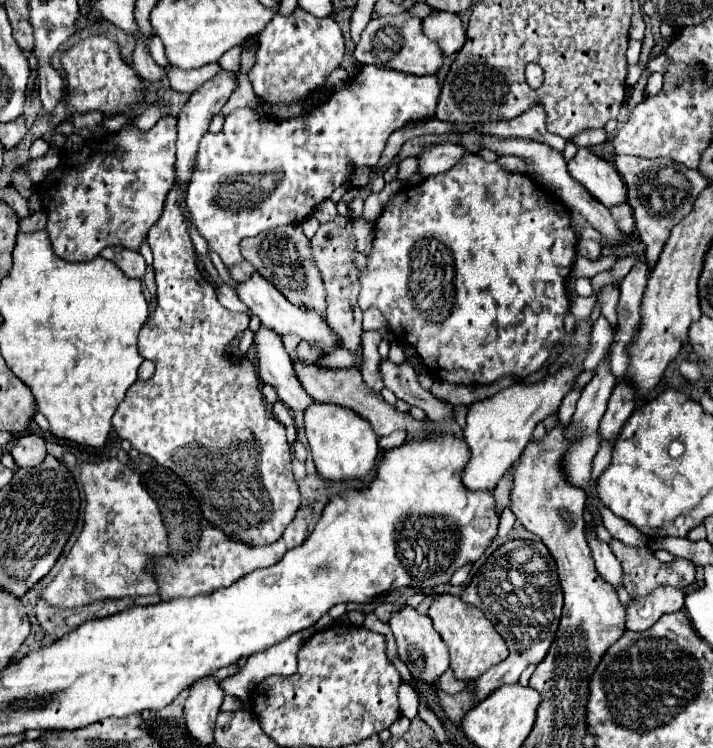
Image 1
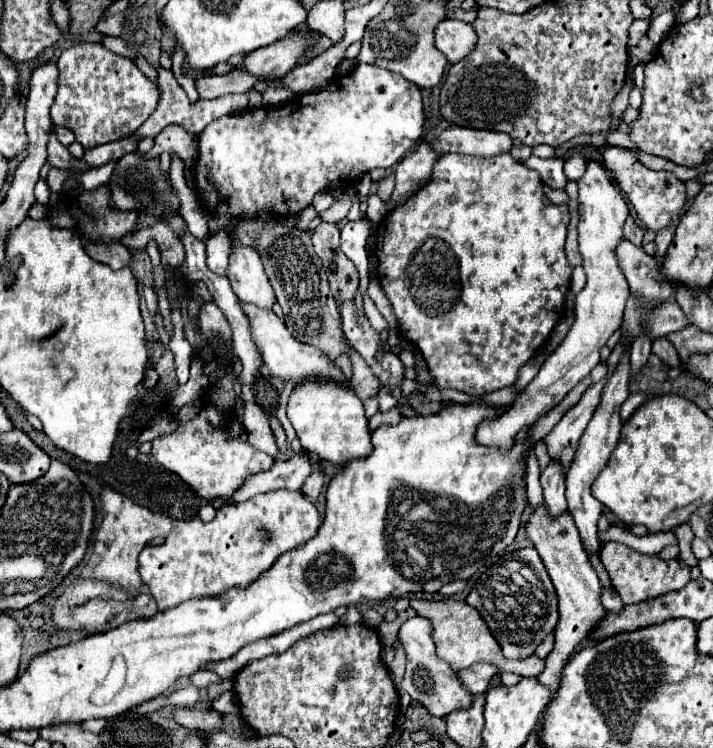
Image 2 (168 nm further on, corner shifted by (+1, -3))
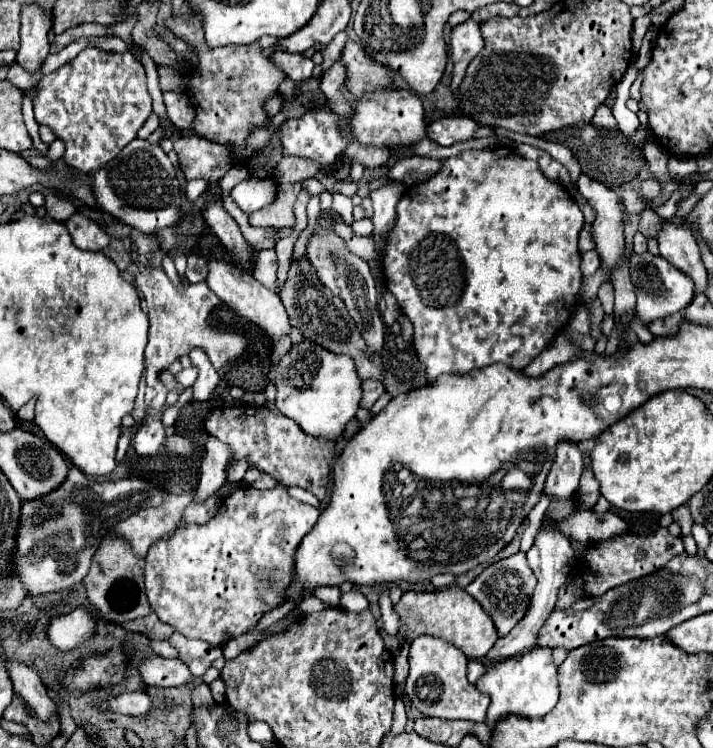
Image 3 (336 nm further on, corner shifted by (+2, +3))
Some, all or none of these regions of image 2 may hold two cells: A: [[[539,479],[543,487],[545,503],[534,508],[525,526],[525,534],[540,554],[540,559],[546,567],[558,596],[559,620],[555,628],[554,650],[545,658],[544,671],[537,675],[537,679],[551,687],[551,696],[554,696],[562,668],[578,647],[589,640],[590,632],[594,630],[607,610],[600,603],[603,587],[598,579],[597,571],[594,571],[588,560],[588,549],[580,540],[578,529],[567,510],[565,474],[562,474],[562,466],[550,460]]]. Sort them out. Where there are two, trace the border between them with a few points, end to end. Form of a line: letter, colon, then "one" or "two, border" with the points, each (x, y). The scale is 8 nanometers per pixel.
A: two, border (544, 503), (546, 513), (552, 518), (567, 510)

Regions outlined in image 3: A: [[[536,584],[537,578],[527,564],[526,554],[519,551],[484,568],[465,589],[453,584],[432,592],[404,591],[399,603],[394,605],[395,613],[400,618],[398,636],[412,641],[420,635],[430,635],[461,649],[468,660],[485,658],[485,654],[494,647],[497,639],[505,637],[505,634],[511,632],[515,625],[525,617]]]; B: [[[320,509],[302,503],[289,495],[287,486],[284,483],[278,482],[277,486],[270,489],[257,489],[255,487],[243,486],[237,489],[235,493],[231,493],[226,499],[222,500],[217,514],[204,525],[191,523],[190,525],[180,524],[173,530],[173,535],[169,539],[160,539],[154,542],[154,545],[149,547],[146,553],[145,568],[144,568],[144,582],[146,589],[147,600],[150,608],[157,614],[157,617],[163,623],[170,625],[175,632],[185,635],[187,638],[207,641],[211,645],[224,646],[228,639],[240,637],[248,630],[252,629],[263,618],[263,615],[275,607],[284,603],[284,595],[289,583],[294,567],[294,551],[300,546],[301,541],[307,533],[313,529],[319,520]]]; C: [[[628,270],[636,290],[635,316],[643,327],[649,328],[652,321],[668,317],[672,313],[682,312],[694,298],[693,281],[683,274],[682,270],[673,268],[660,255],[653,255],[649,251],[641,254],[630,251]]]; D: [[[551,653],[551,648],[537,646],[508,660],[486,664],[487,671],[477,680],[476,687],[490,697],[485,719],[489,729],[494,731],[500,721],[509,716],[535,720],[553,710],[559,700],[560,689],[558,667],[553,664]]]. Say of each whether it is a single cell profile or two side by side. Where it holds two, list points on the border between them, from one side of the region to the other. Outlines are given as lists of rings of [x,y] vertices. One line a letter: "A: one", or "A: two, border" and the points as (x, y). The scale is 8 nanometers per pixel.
A: two, border (464, 590), (477, 601), (482, 610), (492, 620), (494, 629), (499, 636)
B: one
C: one
D: one

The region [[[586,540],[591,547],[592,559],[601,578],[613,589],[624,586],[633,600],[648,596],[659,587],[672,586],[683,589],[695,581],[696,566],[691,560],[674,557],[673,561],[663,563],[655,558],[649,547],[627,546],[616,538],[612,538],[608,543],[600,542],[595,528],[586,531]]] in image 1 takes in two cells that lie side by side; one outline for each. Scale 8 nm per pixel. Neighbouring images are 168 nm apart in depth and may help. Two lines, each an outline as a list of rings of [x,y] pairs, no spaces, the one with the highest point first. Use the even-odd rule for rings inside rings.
[[[595,528],[586,531],[586,540],[591,547],[592,559],[601,578],[606,580],[607,585],[612,586],[613,589],[623,587],[622,564],[608,546],[608,543],[598,540]]]
[[[616,538],[608,542],[611,550],[621,562],[623,567],[624,587],[633,600],[642,599],[644,596],[653,593],[656,588],[672,586],[683,589],[688,584],[695,581],[696,566],[691,560],[674,557],[673,561],[663,563],[655,558],[653,551],[649,547],[632,547],[623,544]]]

